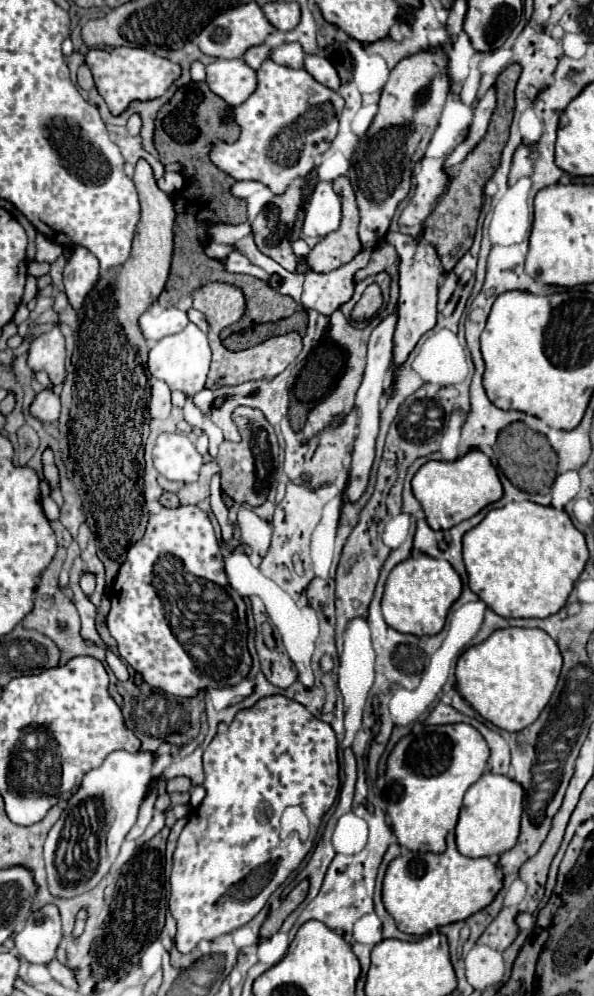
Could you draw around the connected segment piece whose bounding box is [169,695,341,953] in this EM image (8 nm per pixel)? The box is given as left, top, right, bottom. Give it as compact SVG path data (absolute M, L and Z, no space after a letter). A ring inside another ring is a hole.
M271 695L271 697L263 697L259 699L253 707L249 709L241 709L233 723L229 725L229 729L225 733L217 733L213 737L213 741L209 743L209 747L205 749L203 753L203 769L205 769L205 781L203 781L203 787L207 789L207 795L205 799L201 801L201 805L189 815L187 819L187 825L185 829L181 831L179 835L179 841L177 841L177 849L175 849L175 855L173 855L173 868L171 872L171 895L169 897L169 911L173 915L173 919L177 921L177 949L181 953L189 953L193 947L197 947L197 943L201 939L215 939L217 935L225 935L225 933L231 933L239 927L243 927L245 923L249 923L261 909L263 905L267 903L269 895L291 875L291 871L295 871L301 861L305 859L305 855L311 851L311 845L313 845L313 839L317 835L317 829L321 825L321 819L323 815L327 813L327 809L335 803L338 798L341 781L339 781L339 763L337 763L337 739L335 739L335 733L333 729L323 723L321 719L313 717L301 703L293 701L293 699L287 699L283 695ZM289 805L301 805L303 807L303 813L309 817L309 827L311 827L311 835L307 841L299 841L297 835L289 835L287 839L281 839L279 833L277 833L277 827L279 827L279 817L283 813L285 807Z

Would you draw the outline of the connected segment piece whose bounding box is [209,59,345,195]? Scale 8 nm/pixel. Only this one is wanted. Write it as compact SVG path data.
M265 59L261 63L261 69L257 69L255 73L257 73L257 89L241 105L229 107L227 115L223 117L225 123L235 123L241 127L239 139L235 143L213 145L209 157L217 169L231 175L235 181L243 181L243 179L259 181L265 187L269 187L271 193L281 195L295 179L305 177L315 167L317 155L321 155L323 151L329 149L331 141L337 135L337 123L339 123L339 115L345 107L345 101L337 91L317 83L307 73L305 67L289 69L289 67L273 63L271 59Z

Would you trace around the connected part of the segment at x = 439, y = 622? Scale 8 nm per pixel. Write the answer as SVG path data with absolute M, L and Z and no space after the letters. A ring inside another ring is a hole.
M421 553L393 567L385 583L381 609L383 609L385 623L389 627L401 633L413 633L417 637L433 635L443 629L447 611L457 601L459 595L461 595L461 577L455 573L449 561L433 559Z

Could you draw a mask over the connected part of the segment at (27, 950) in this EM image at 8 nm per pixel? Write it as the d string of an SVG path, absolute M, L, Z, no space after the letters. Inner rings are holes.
M49 903L39 911L29 913L25 927L15 935L17 953L29 963L49 963L63 937L57 905Z

